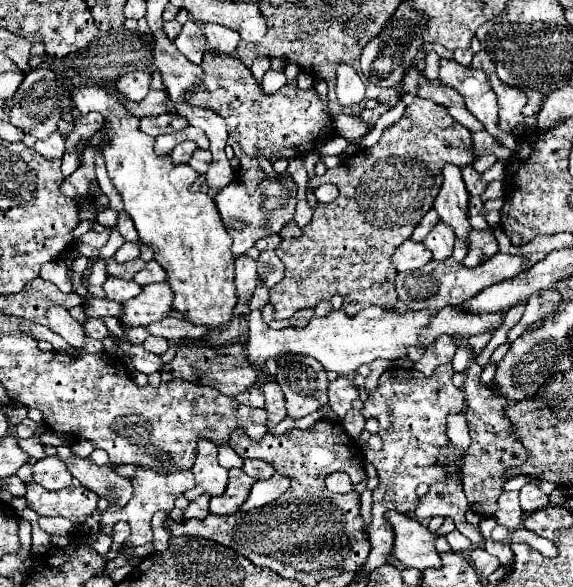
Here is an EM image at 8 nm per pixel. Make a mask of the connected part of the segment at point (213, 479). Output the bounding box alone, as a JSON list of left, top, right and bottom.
[185,439,227,501]

